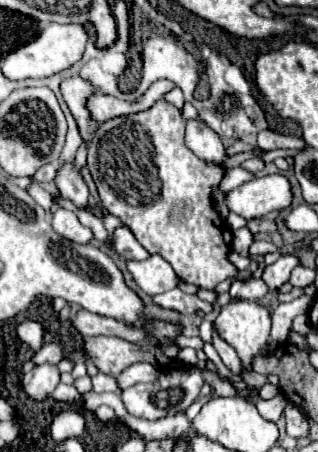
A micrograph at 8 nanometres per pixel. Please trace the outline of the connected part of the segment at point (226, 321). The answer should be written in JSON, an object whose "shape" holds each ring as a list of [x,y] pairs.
{"shape":[[[238,300],[236,304],[226,304],[220,310],[214,326],[220,338],[238,352],[244,370],[248,370],[252,358],[268,344],[270,312],[258,302]]]}

